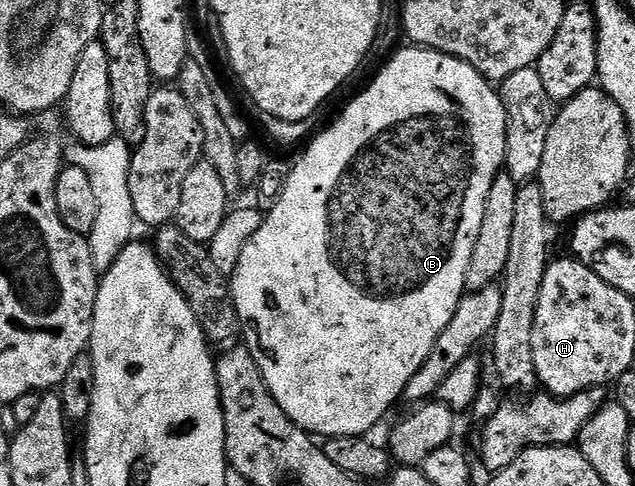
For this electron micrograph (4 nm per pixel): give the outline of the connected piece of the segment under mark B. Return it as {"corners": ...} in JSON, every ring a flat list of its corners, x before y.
{"corners":[[407,46,376,77,372,80,372,85,365,90,361,96,356,96,344,108,344,113,305,150,300,156,300,161,288,172,288,181,286,186,276,197,275,204,267,209,263,217,258,232,241,248,241,257,238,258,237,268,230,275,230,287,232,290,232,301,240,315,240,323,246,329,246,347,252,351,254,362,258,362,258,370,270,390,274,394,274,402,286,410,286,414,303,432,311,434,316,438,331,438,333,436,362,436,367,437,368,431,395,406,401,403,406,386,414,374,422,367,422,362,430,358,430,350,434,350,434,342,438,342,438,334,450,326,450,318,458,310,460,300,466,294,464,279,466,270,470,266,470,258,474,254,474,242,478,242,478,230,482,230,482,214,486,210,486,198,490,194,490,186,495,182,498,173,505,167,505,156,507,154,507,112,503,108,503,102,500,100,500,93,484,77,474,70,466,62,462,62,453,56,447,56,441,52,435,52,429,48,419,46]]}

